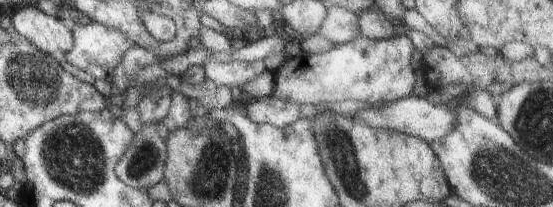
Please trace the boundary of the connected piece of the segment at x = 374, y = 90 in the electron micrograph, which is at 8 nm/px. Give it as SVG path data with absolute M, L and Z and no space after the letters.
M394 35L384 41L356 37L346 45L332 47L318 55L300 53L292 59L286 59L282 67L274 71L272 95L286 103L296 103L296 105L326 103L326 109L352 117L352 93L356 95L356 99L362 99L362 103L370 103L370 105L392 103L412 95L414 71L416 71L410 63L412 53L414 53L414 45L408 35L402 37Z

